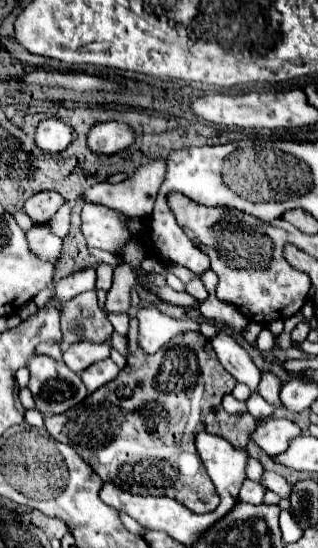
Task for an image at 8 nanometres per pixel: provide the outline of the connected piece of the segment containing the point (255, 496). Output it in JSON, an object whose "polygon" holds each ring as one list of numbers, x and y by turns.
{"polygon":[[245,479,245,483,239,489,239,501,251,503,251,505,261,505,263,495,265,495,263,485,257,483,257,481,251,481,251,479]]}

